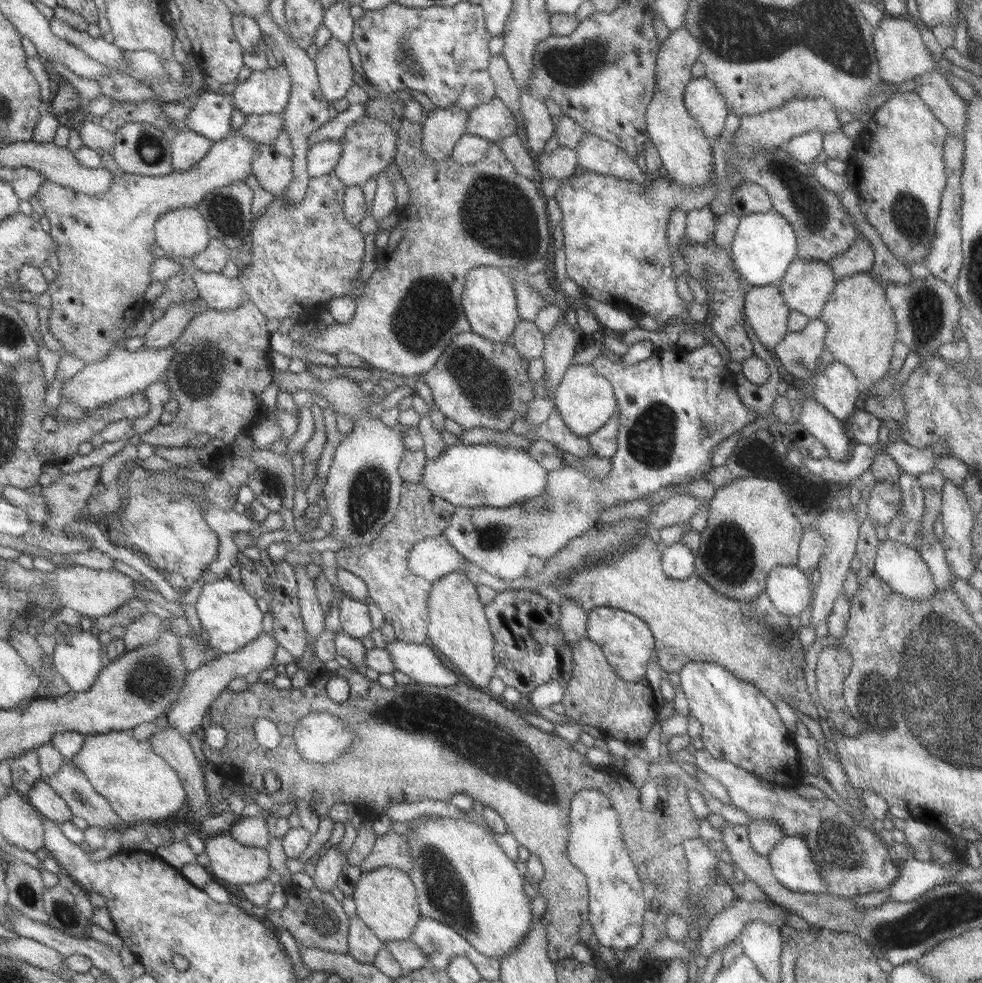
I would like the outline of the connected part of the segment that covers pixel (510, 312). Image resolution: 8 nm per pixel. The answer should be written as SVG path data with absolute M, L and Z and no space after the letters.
M473 267L465 275L465 294L463 308L465 316L471 326L471 333L476 333L484 340L506 343L511 330L516 328L517 313L515 312L515 299L511 280L497 270L497 267Z

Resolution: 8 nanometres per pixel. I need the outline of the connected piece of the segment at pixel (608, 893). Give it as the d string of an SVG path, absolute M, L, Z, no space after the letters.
M583 789L573 794L568 810L568 837L566 858L574 868L582 873L588 893L588 918L595 940L605 948L614 951L629 951L637 944L642 933L642 916L646 902L642 896L635 866L629 859L622 842L616 810L610 805L610 799L595 790Z

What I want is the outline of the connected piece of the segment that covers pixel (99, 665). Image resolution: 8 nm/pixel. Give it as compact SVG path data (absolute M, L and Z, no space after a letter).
M73 630L66 642L55 645L52 663L71 692L89 692L103 669L103 643L90 631Z

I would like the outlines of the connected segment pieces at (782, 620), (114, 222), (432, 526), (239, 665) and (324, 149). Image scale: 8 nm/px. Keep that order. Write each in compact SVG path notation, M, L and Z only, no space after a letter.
M642 533L639 539L625 550L599 563L579 569L556 589L560 595L581 604L585 612L597 607L611 607L629 612L628 614L639 618L652 634L658 666L661 670L667 673L678 673L679 669L689 661L715 663L727 669L734 677L753 684L771 703L775 704L776 701L783 700L793 712L797 709L807 718L818 721L817 710L811 702L811 695L806 690L805 678L803 678L805 652L797 640L798 630L793 631L788 627L788 618L773 608L764 592L749 601L729 600L717 594L709 584L705 584L695 574L683 580L673 580L665 576L661 570L659 545L653 543L647 534Z
M230 133L223 140L215 141L212 151L191 170L174 170L165 176L115 175L113 187L101 195L87 195L45 180L38 192L39 203L50 221L50 234L59 244L55 254L60 263L56 279L50 282L46 290L52 299L48 327L50 334L62 343L66 356L71 355L87 364L106 360L115 348L122 347L121 341L125 340L127 330L132 327L137 315L150 304L145 300L145 292L153 284L153 264L156 259L153 244L156 244L157 221L167 212L198 206L209 193L221 187L246 181L253 174L256 146L261 144L248 140L247 136Z
M405 451L399 472L406 484L396 518L384 527L372 543L344 546L336 552L340 569L352 572L367 583L369 600L382 611L385 621L393 627L395 638L415 644L430 642L428 600L433 583L411 571L409 556L417 543L432 536L443 535L451 522L453 512L457 510L457 507L444 497L436 496L422 486L422 473L427 461L427 456L421 451Z
M274 630L269 634L263 632L261 636L245 645L240 651L219 653L217 659L205 662L198 669L189 672L189 676L185 680L185 686L179 695L179 700L168 709L167 720L171 727L185 736L190 735L199 726L204 727L208 722L208 712L211 705L216 702L217 698L221 698L222 692L231 684L231 680L245 678L251 672L260 673L262 670L269 668L275 660L275 652L279 647L273 633Z
M324 141L310 148L308 154L308 168L310 178L319 178L333 173L343 155L340 141Z

